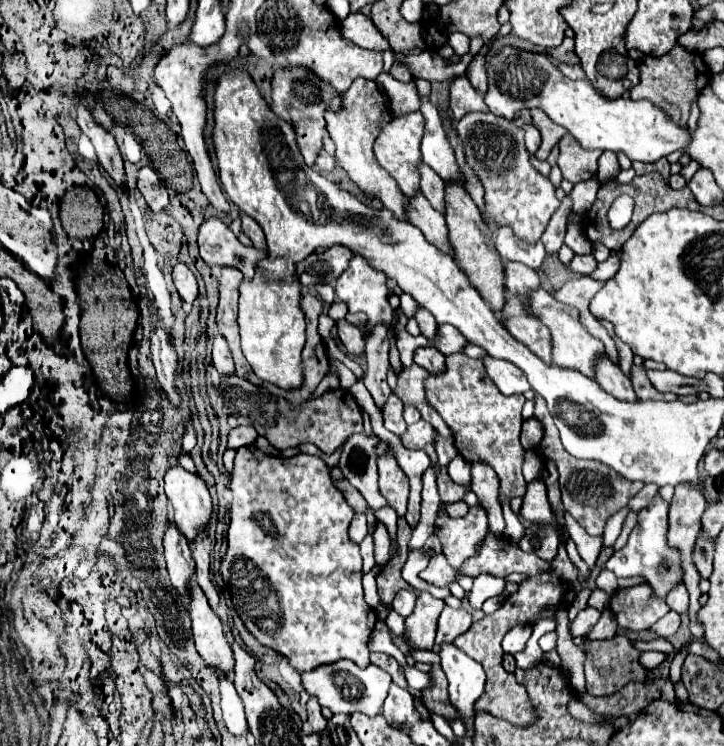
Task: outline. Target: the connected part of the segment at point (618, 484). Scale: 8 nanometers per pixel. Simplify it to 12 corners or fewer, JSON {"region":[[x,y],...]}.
{"region":[[545,400],[539,452],[559,472],[565,510],[591,534],[643,488],[561,446]]}

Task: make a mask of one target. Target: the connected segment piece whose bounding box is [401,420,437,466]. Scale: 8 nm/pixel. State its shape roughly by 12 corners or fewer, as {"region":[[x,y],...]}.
{"region":[[419,420],[407,426],[401,444],[407,450],[425,450],[437,466],[433,426]]}

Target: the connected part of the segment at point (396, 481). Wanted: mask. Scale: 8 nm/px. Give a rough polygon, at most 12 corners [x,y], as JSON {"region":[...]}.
{"region":[[391,448],[379,458],[379,488],[403,516],[409,478]]}

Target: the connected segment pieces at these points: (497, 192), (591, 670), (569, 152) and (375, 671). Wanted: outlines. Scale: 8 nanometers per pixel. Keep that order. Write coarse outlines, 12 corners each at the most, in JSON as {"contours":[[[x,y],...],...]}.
{"contours":[[[491,112],[455,124],[485,220],[537,242],[557,210],[523,128]],[[625,634],[585,648],[587,692],[605,696],[645,680]],[[571,134],[559,142],[563,178],[577,184],[597,174],[601,150]],[[339,660],[301,672],[333,714],[383,710],[391,676]]]}

